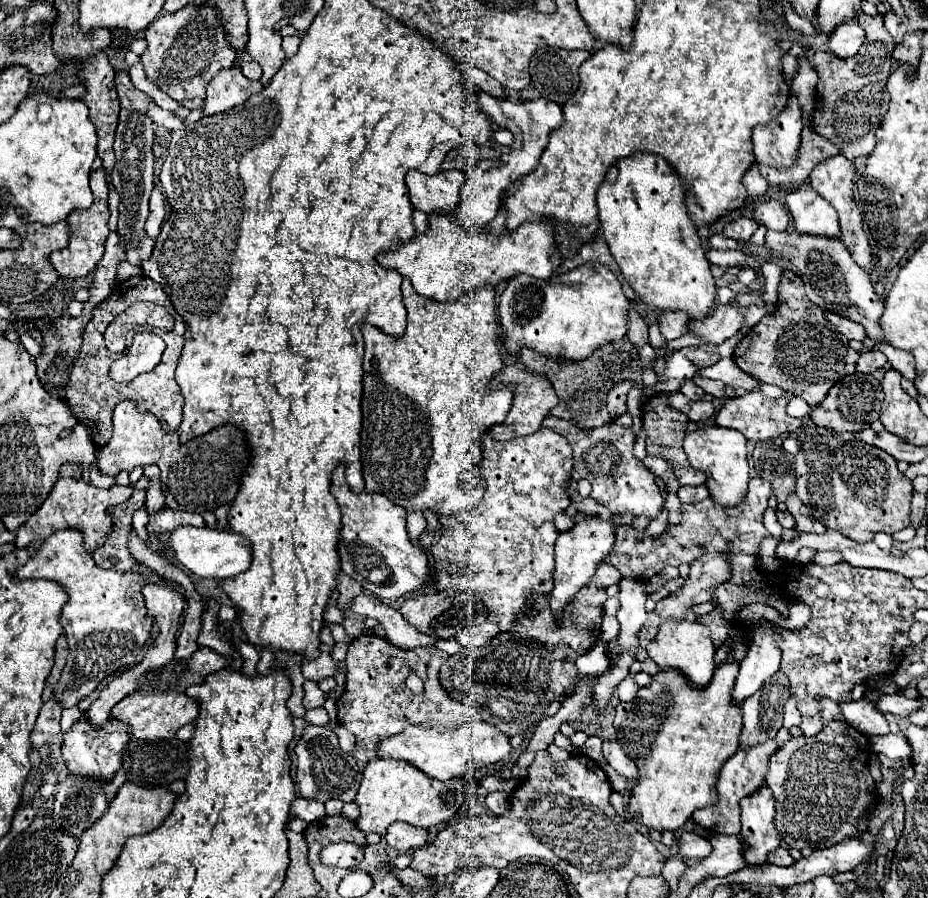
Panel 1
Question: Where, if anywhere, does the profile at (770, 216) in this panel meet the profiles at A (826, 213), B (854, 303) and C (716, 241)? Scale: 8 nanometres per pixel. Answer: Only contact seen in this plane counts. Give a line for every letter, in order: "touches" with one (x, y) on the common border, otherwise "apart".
A: touches (788, 212)
B: touches (779, 231)
C: apart

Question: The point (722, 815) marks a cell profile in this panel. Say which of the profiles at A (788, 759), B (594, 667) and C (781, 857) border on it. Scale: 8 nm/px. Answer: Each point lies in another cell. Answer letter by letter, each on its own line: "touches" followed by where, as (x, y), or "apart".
A: touches (767, 764)
B: apart
C: apart

